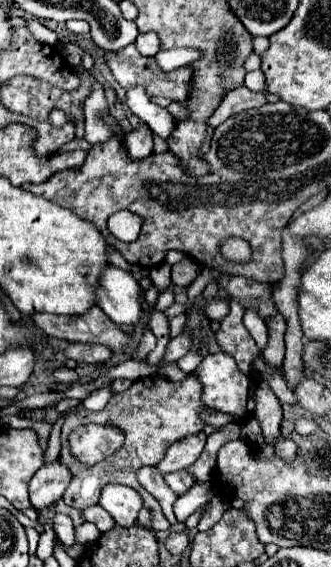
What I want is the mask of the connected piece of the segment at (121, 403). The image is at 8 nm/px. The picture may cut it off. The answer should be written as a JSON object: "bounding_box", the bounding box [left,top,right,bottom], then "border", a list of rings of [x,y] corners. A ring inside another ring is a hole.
{"bounding_box":[59,373,209,531],"border":[[[189,373],[185,375],[183,381],[169,381],[165,377],[159,377],[159,375],[153,375],[153,377],[145,377],[145,379],[139,379],[135,381],[127,391],[123,393],[117,393],[109,399],[107,407],[101,409],[101,411],[87,411],[87,409],[81,409],[77,413],[71,413],[67,415],[65,423],[63,423],[63,429],[61,429],[61,455],[59,459],[69,465],[69,469],[73,471],[73,479],[63,495],[63,501],[75,509],[87,509],[87,507],[93,507],[99,503],[99,491],[107,485],[107,483],[121,483],[121,485],[129,485],[133,487],[141,499],[143,499],[143,507],[139,511],[139,523],[145,527],[145,529],[151,529],[151,531],[169,531],[169,521],[163,517],[161,513],[161,505],[157,503],[155,497],[151,497],[149,491],[145,491],[137,479],[135,479],[135,471],[141,467],[141,465],[157,465],[161,461],[161,457],[165,455],[165,449],[185,437],[185,435],[193,435],[193,433],[201,433],[209,423],[205,423],[201,419],[201,411],[209,409],[203,399],[203,385],[201,381],[197,379],[195,373]],[[89,423],[95,423],[95,425],[111,425],[111,427],[119,427],[123,433],[125,433],[125,443],[121,445],[119,451],[115,451],[113,455],[109,455],[107,459],[95,463],[93,467],[81,463],[77,457],[73,457],[71,453],[71,447],[69,447],[69,433],[75,431],[77,427],[81,425],[89,425]]]}

